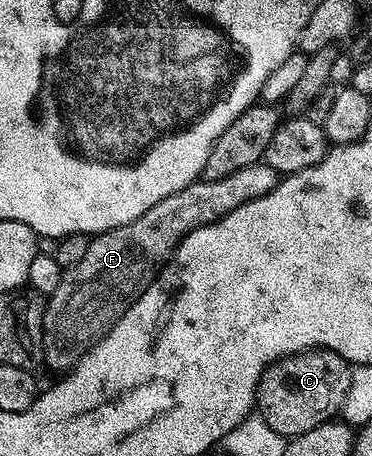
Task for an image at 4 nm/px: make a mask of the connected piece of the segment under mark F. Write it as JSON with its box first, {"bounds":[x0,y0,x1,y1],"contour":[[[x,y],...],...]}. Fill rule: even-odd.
{"bounds":[42,161,279,373],"contour":[[[265,161],[244,165],[244,169],[236,169],[236,173],[228,173],[219,179],[200,177],[180,189],[180,193],[164,197],[160,205],[152,205],[152,209],[142,217],[136,217],[136,221],[122,223],[116,229],[93,236],[88,253],[84,253],[84,258],[76,261],[74,267],[63,270],[56,293],[46,299],[42,322],[45,366],[62,371],[58,373],[69,372],[105,335],[110,334],[112,325],[128,313],[144,289],[158,278],[158,272],[166,266],[168,256],[180,239],[197,227],[215,223],[248,201],[264,197],[279,178],[278,172]]]}

